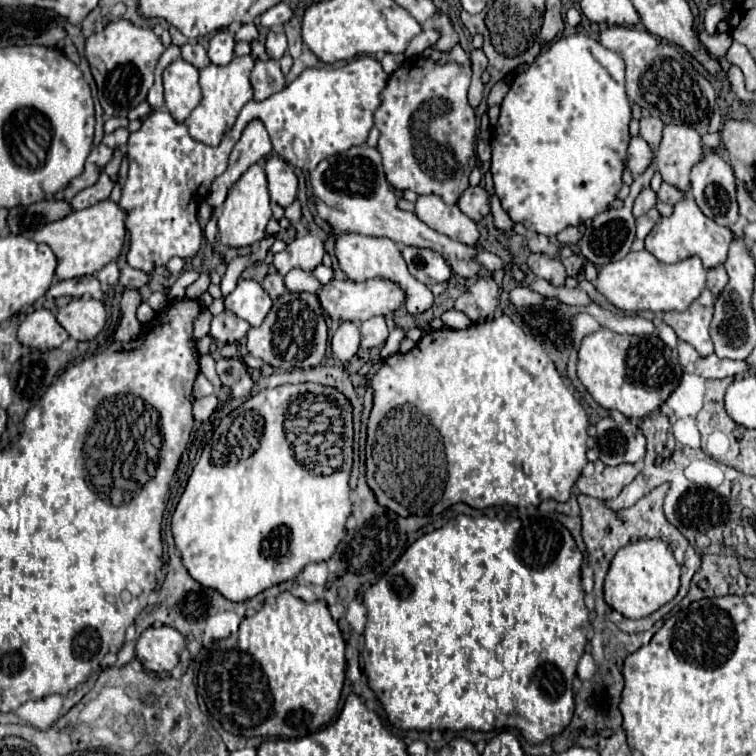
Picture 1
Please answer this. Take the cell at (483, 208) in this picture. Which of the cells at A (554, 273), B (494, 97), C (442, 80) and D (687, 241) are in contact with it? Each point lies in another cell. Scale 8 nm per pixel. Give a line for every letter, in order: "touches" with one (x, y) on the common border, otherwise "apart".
A: apart
B: apart
C: touches (461, 194)
D: apart

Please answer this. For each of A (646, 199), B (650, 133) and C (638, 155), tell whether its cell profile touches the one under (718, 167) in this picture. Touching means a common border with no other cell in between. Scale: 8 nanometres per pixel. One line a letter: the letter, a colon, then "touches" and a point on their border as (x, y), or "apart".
A: apart
B: apart
C: apart

